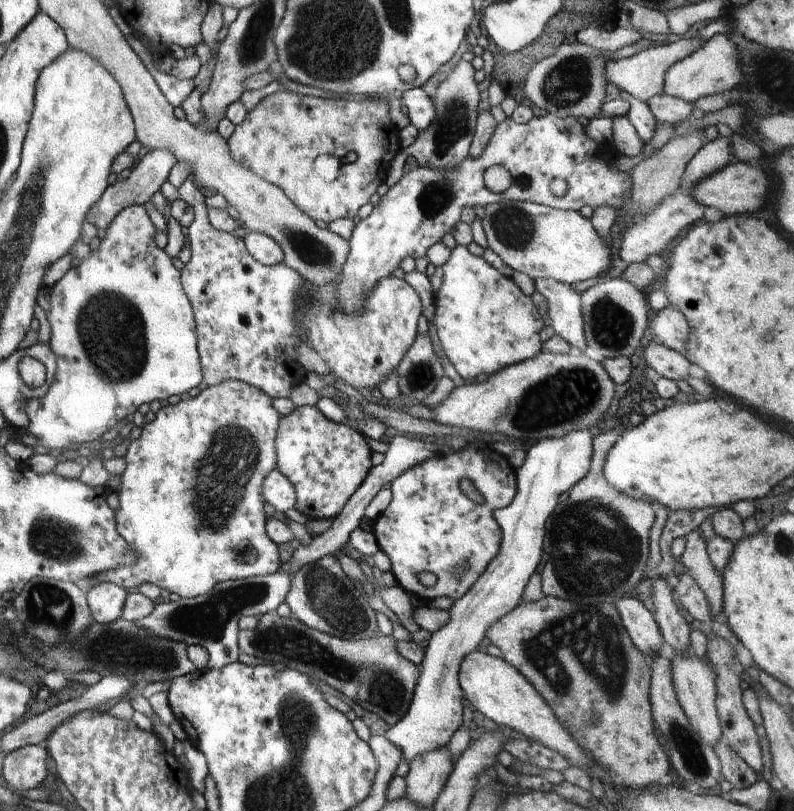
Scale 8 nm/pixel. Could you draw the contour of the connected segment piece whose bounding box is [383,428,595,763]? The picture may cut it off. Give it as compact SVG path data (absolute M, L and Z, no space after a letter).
M590 428L569 431L562 437L545 437L528 446L526 461L517 470L516 497L508 507L497 509L494 513L495 520L501 529L501 546L498 555L488 564L480 579L467 591L467 594L452 604L452 608L447 612L448 623L430 636L430 642L425 648L425 656L420 664L421 674L409 710L383 735L389 744L400 750L402 759L408 763L418 756L446 747L450 738L461 728L463 693L459 684L460 666L470 652L484 647L488 628L518 608L530 577L536 572L536 568L539 568L548 516L551 516L556 509L561 493L569 492L574 484L577 484L589 472L594 453L594 433L595 430Z

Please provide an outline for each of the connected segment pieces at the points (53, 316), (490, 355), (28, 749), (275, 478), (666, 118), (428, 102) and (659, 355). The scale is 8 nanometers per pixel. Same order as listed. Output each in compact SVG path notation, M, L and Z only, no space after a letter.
M133 205L122 210L111 221L109 228L106 230L107 236L101 242L100 248L92 252L87 258L82 259L80 266L70 268L65 276L52 286L51 310L46 314L52 327L50 346L57 357L56 384L51 385L52 392L48 392L48 396L43 397L44 400L32 399L32 428L27 428L26 433L34 436L38 444L50 449L50 451L58 450L60 453L72 444L78 445L80 442L98 441L113 426L121 426L137 411L141 404L155 401L167 403L179 399L181 394L188 393L192 388L200 386L200 383L203 382L197 350L195 319L190 302L181 286L181 274L173 266L172 260L165 250L156 247L154 241L156 229L144 206Z
M457 245L456 248L451 250L451 256L448 262L442 266L444 271L444 281L442 282L442 287L435 298L435 308L436 315L434 316L434 325L436 325L436 334L442 343L442 348L448 357L448 360L452 363L452 366L456 369L456 372L464 379L466 383L474 383L475 377L480 374L494 375L496 372L503 370L504 368L509 368L510 366L525 362L526 360L531 360L535 358L544 348L544 344L539 338L539 333L544 327L545 323L543 319L539 316L536 311L536 306L532 303L530 297L525 296L522 290L514 284L510 277L500 274L494 266L490 266L483 257L474 256L468 248L463 245Z
M29 745L5 756L3 776L14 790L32 790L48 776L48 752L42 745Z
M277 469L270 472L267 480L264 480L263 496L266 503L282 513L294 509L297 502L294 486Z
M663 93L650 98L647 104L652 116L656 119L657 126L678 125L690 118L694 110L694 103L688 103Z
M422 87L401 92L401 106L408 108L410 123L418 129L419 134L424 133L435 118L435 109L431 98L427 96L427 92L424 92Z
M656 339L649 342L648 346L644 348L644 358L648 369L658 377L674 381L690 377L688 369L691 363L687 358L668 349Z

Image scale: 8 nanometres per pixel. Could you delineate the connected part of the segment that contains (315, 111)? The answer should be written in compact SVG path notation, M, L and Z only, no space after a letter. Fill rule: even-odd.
M280 90L262 98L244 122L236 126L232 137L227 140L233 159L244 168L254 172L272 185L277 185L284 195L309 218L330 223L340 218L353 219L362 206L370 201L380 184L386 179L391 161L401 152L400 129L391 122L389 104L384 101L316 98L289 90ZM349 152L356 153L356 162L342 164L340 174L334 180L326 180L314 170L314 160L320 154L340 158Z

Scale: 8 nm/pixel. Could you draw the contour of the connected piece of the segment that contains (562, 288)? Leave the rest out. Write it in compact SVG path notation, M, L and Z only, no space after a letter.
M539 277L533 280L535 291L548 302L550 325L556 335L570 344L573 351L586 351L584 322L581 312L580 295L571 286L553 279Z

